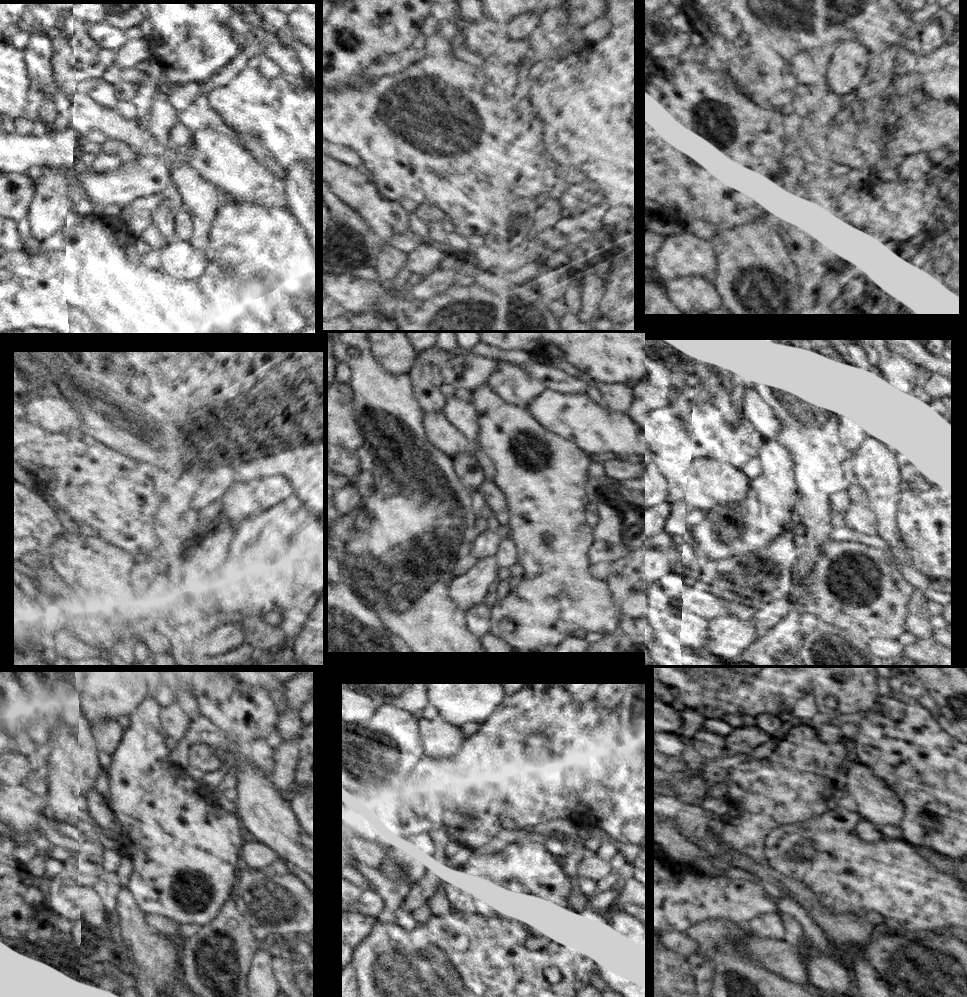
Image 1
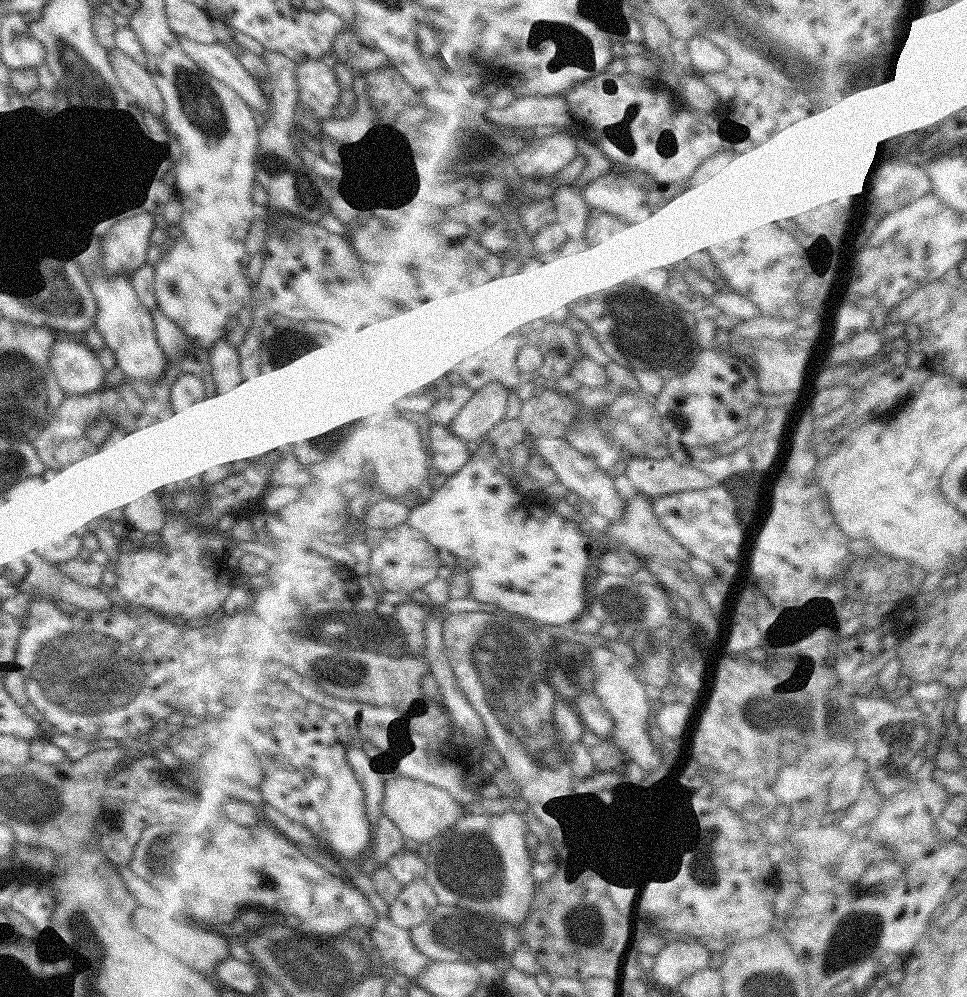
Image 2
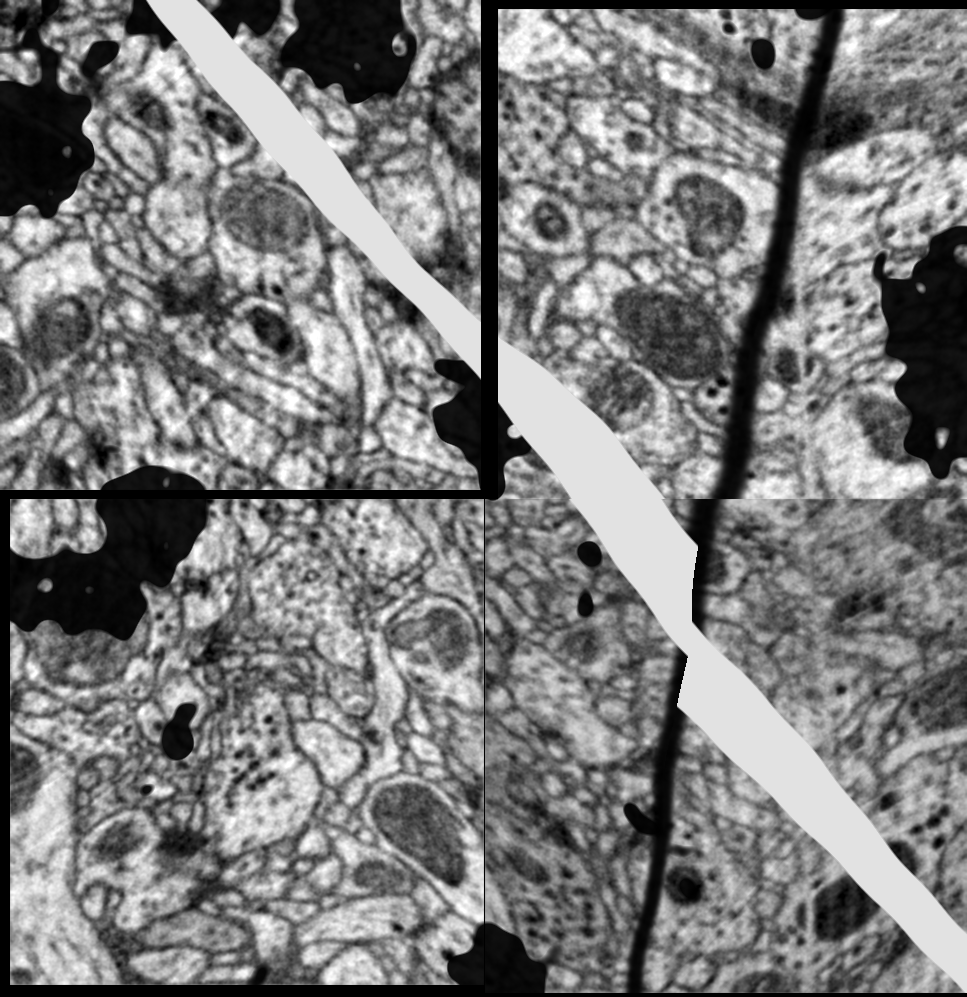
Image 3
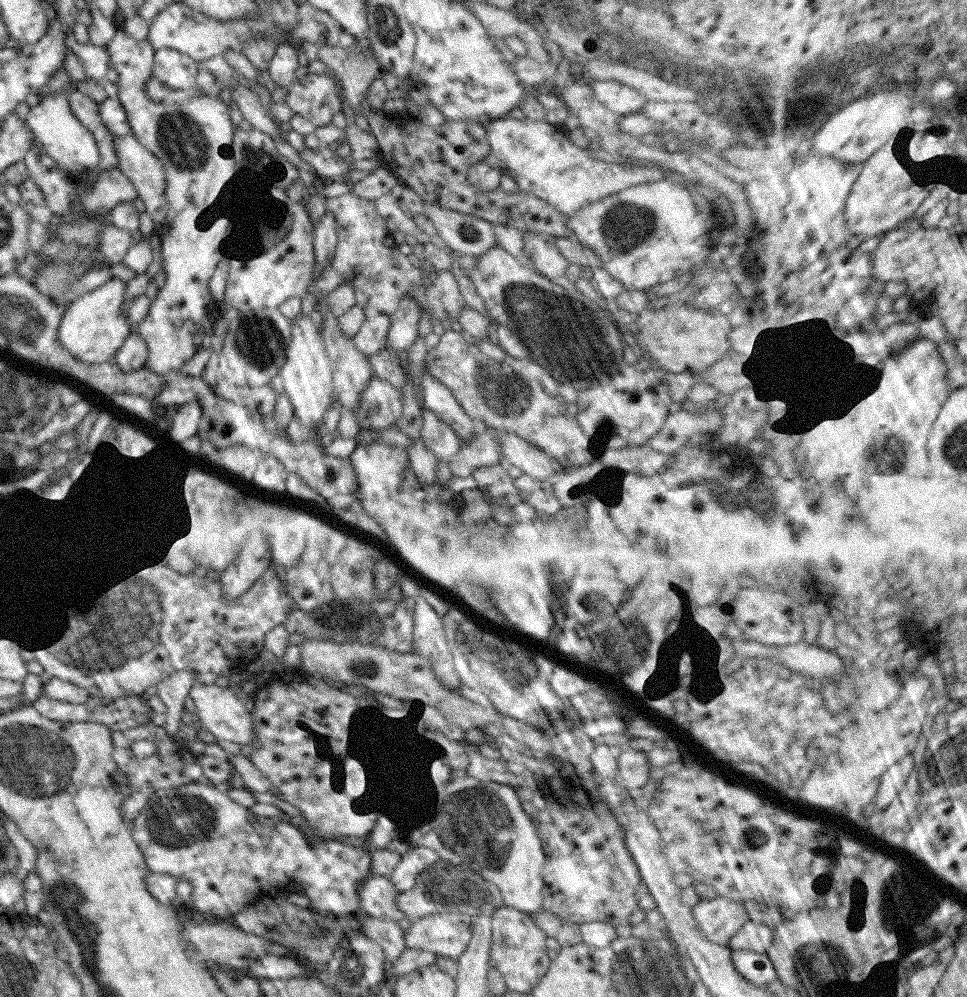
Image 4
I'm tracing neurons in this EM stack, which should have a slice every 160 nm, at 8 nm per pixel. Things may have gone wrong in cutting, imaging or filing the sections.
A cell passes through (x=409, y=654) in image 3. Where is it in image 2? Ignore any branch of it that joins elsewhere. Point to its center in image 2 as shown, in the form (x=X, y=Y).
(x=496, y=655)

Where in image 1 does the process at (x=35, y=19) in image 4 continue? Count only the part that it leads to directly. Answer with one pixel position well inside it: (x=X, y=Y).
(x=391, y=347)

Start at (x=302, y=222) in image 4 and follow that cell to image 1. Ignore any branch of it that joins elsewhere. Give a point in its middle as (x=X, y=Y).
(x=92, y=266)

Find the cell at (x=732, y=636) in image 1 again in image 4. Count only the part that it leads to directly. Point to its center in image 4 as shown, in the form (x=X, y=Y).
(x=449, y=935)

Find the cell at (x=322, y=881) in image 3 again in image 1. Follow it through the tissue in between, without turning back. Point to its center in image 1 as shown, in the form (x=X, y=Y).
(x=672, y=602)

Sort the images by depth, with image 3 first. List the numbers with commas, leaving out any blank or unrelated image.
3, 4, 2, 1

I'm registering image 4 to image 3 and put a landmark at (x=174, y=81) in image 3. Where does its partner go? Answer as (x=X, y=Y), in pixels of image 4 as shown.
(x=202, y=105)

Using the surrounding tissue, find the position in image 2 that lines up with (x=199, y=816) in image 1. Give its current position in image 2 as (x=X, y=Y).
(x=554, y=526)

